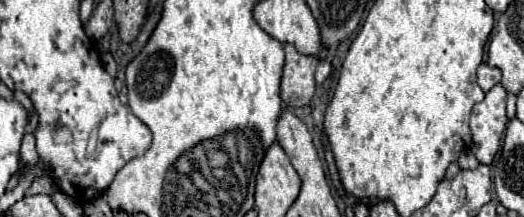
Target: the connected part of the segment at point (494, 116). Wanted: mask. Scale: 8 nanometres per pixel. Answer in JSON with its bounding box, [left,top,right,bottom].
[470,84,506,164]

